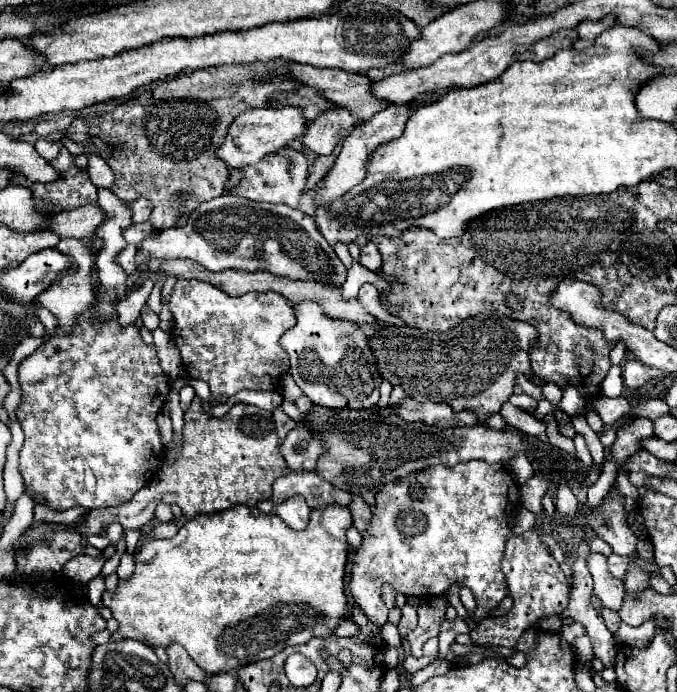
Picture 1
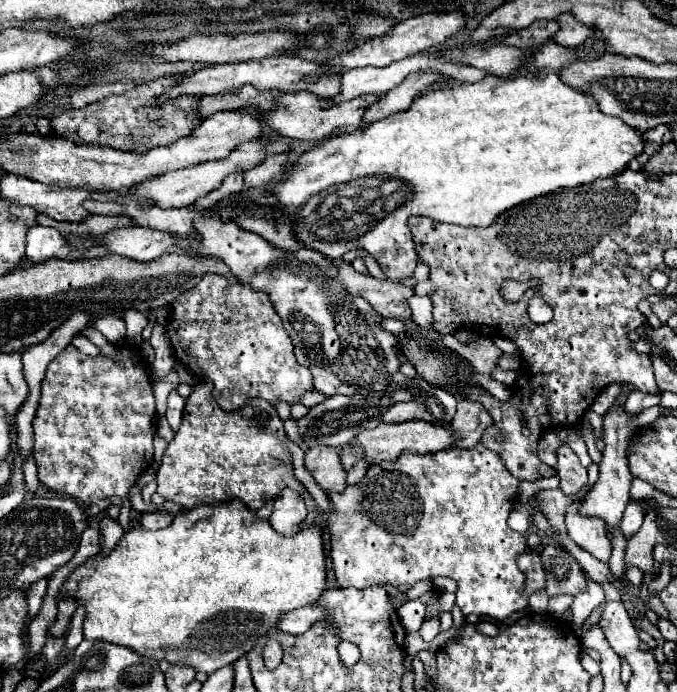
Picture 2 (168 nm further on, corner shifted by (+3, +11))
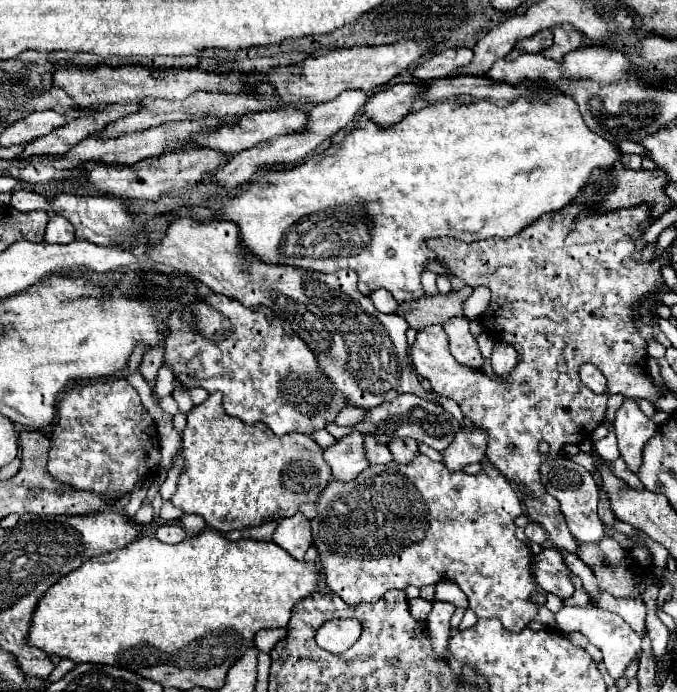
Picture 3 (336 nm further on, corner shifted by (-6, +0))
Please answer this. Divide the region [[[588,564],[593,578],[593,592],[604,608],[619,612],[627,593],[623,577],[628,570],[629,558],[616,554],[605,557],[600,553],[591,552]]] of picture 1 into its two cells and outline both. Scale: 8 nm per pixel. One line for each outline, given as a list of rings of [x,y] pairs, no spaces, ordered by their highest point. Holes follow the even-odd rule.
[[[591,552],[588,557],[589,571],[593,578],[593,592],[603,603],[604,608],[619,612],[626,595],[624,582],[610,575],[607,557]]]
[[[610,554],[607,557],[608,572],[612,577],[623,580],[625,572],[628,570],[629,558],[616,554]]]

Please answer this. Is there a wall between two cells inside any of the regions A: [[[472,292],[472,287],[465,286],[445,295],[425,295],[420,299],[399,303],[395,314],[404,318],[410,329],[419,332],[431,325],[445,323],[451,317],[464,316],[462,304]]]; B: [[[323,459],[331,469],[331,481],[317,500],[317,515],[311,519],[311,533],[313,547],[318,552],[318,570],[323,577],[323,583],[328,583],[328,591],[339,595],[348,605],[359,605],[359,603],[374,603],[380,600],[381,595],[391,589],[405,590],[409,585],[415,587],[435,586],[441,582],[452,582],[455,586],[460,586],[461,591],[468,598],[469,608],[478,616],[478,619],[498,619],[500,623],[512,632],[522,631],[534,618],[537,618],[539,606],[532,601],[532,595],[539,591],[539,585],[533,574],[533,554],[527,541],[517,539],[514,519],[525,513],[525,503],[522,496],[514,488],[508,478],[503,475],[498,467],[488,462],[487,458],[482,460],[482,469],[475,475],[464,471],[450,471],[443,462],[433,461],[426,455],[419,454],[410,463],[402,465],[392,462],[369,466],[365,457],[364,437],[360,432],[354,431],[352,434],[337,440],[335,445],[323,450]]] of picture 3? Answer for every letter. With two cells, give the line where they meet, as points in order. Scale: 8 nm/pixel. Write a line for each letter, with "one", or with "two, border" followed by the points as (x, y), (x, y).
A: one
B: two, border (369, 466), (348, 482), (331, 481)

